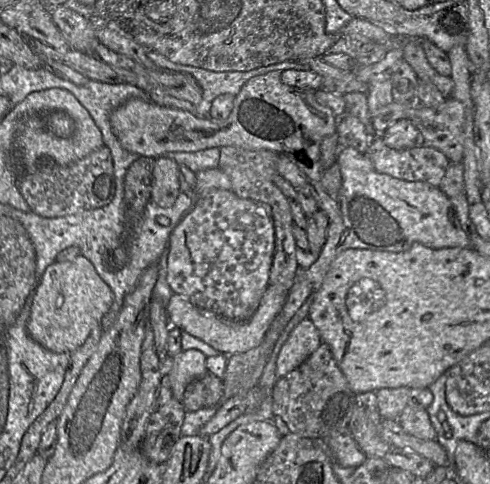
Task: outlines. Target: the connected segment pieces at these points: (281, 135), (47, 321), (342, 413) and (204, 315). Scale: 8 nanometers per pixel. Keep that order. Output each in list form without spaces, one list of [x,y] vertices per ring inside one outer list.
[[[275,70],[275,71],[271,71],[271,72],[268,72],[268,73],[265,73],[265,74],[262,74],[262,75],[258,75],[258,76],[255,76],[255,77],[252,77],[252,78],[251,78],[251,79],[249,79],[249,80],[248,80],[248,81],[247,81],[247,82],[246,82],[246,83],[245,83],[245,84],[244,84],[244,85],[243,85],[243,86],[242,86],[242,88],[241,88],[241,89],[240,89],[240,91],[239,91],[239,92],[238,92],[238,93],[237,93],[237,94],[236,94],[236,95],[235,95],[235,97],[234,97],[234,102],[233,102],[233,108],[232,108],[232,110],[231,110],[231,112],[230,112],[230,114],[229,114],[229,116],[228,116],[228,117],[227,117],[227,118],[226,118],[226,119],[223,119],[223,120],[211,120],[211,119],[210,119],[210,118],[208,118],[208,117],[201,117],[201,116],[198,116],[198,115],[197,115],[197,114],[194,114],[194,113],[191,113],[191,112],[189,112],[189,111],[186,111],[186,110],[182,110],[182,109],[178,109],[178,108],[172,108],[172,107],[167,107],[167,106],[161,106],[161,105],[159,105],[159,104],[156,104],[156,103],[154,103],[154,102],[152,102],[152,101],[150,101],[150,100],[149,100],[149,101],[144,101],[144,100],[141,100],[141,99],[136,99],[136,98],[135,98],[135,99],[130,99],[130,100],[128,100],[128,101],[126,101],[126,102],[125,102],[125,103],[123,103],[123,104],[122,104],[122,105],[120,105],[120,106],[119,106],[119,107],[117,107],[117,108],[116,108],[116,109],[115,109],[115,110],[114,110],[114,111],[113,111],[113,112],[112,112],[112,114],[111,114],[111,117],[110,117],[110,122],[111,122],[111,128],[112,128],[112,131],[113,131],[113,133],[114,133],[114,134],[115,134],[115,136],[116,136],[116,137],[117,137],[117,138],[118,138],[118,140],[119,140],[119,141],[120,141],[120,143],[121,143],[121,145],[122,145],[122,146],[123,146],[123,147],[124,147],[124,148],[126,148],[126,149],[127,149],[127,150],[128,150],[128,151],[130,151],[130,152],[132,152],[132,153],[135,153],[135,154],[137,154],[137,155],[139,155],[139,156],[140,156],[140,157],[148,157],[148,158],[155,158],[155,159],[156,159],[156,158],[158,158],[158,157],[163,157],[163,156],[164,156],[164,155],[165,155],[165,154],[167,154],[167,153],[170,153],[170,152],[197,152],[197,151],[201,151],[201,150],[205,150],[205,149],[209,149],[209,148],[220,148],[220,147],[223,147],[223,146],[232,146],[232,147],[237,147],[237,148],[241,148],[241,149],[245,149],[245,150],[271,150],[271,151],[273,151],[273,152],[275,152],[275,153],[277,153],[277,154],[282,154],[282,155],[285,155],[285,156],[287,156],[287,157],[288,157],[288,158],[289,158],[289,159],[290,159],[290,160],[291,160],[291,161],[292,161],[292,162],[294,162],[294,163],[295,163],[295,164],[296,164],[296,165],[297,165],[297,166],[298,166],[298,167],[299,167],[299,169],[300,169],[300,170],[301,170],[301,171],[302,171],[302,172],[303,172],[303,173],[304,173],[304,174],[305,174],[305,176],[306,176],[306,177],[307,177],[307,178],[308,178],[308,180],[309,180],[309,182],[320,182],[320,183],[321,183],[321,185],[322,185],[322,187],[323,187],[323,189],[324,189],[324,190],[325,190],[325,191],[326,191],[326,192],[327,192],[327,193],[328,193],[328,194],[329,194],[329,195],[330,195],[330,196],[331,196],[331,197],[332,197],[332,198],[334,198],[334,199],[335,199],[335,200],[336,200],[336,202],[337,202],[337,194],[338,194],[338,192],[339,192],[339,189],[340,189],[340,187],[341,187],[341,183],[342,183],[342,177],[341,177],[341,172],[340,172],[340,168],[339,168],[339,166],[338,166],[338,164],[337,164],[337,163],[336,163],[336,160],[337,160],[337,155],[338,155],[338,152],[339,152],[339,150],[340,150],[340,148],[341,148],[341,146],[340,146],[340,145],[339,145],[339,142],[338,142],[338,135],[337,135],[337,145],[338,145],[338,150],[337,150],[337,154],[336,154],[336,159],[335,159],[335,161],[334,161],[334,162],[333,162],[333,163],[332,163],[332,165],[331,165],[331,166],[329,166],[329,167],[328,167],[328,168],[326,168],[326,169],[323,169],[323,168],[322,168],[322,167],[321,167],[321,151],[320,151],[320,147],[321,147],[321,145],[322,145],[322,143],[323,143],[323,142],[324,142],[324,140],[325,140],[325,139],[326,139],[326,138],[327,138],[327,137],[329,137],[329,136],[331,136],[331,135],[333,135],[333,134],[337,134],[337,123],[338,123],[338,119],[339,119],[339,118],[338,118],[338,117],[337,117],[337,116],[335,116],[335,114],[334,114],[334,113],[333,113],[333,111],[332,111],[332,110],[331,110],[331,109],[330,109],[330,108],[329,108],[329,107],[326,107],[326,106],[323,106],[323,105],[320,105],[320,104],[319,104],[319,103],[317,103],[317,101],[316,101],[316,100],[315,100],[315,99],[314,99],[314,94],[313,94],[313,91],[315,91],[315,90],[309,90],[309,89],[298,89],[298,88],[295,88],[295,87],[292,87],[292,86],[289,86],[289,85],[287,85],[287,84],[285,84],[285,83],[283,83],[283,82],[282,82],[282,80],[281,80],[281,72],[279,72],[279,71],[276,71],[276,70]]]
[[[84,256],[49,265],[41,274],[32,297],[26,329],[30,337],[56,353],[71,353],[81,346],[93,330],[101,327],[103,317],[114,303],[111,288]]]
[[[320,346],[296,369],[278,377],[272,390],[272,411],[280,417],[291,433],[310,439],[323,438],[334,430],[345,430],[352,414],[355,393],[349,388],[329,346]]]
[[[271,283],[264,292],[259,306],[253,316],[245,322],[236,322],[218,316],[212,311],[192,304],[188,298],[173,294],[166,306],[166,313],[170,324],[207,343],[221,354],[233,355],[251,350],[261,344],[275,317],[279,314],[288,292],[286,286]]]

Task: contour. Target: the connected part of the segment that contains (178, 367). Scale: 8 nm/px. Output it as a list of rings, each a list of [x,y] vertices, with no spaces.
[[[191,349],[182,351],[170,359],[170,364],[166,366],[161,383],[170,385],[174,397],[181,402],[187,385],[208,372],[206,368],[207,356],[199,350]]]

